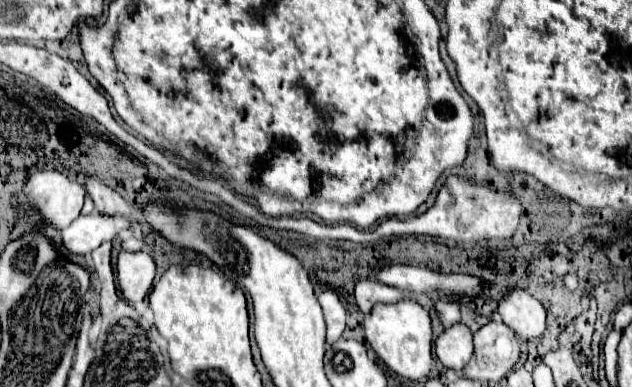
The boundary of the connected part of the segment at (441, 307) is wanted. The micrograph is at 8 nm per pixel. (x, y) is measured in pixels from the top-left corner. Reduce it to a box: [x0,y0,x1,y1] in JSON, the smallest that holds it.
[435,300,461,328]

